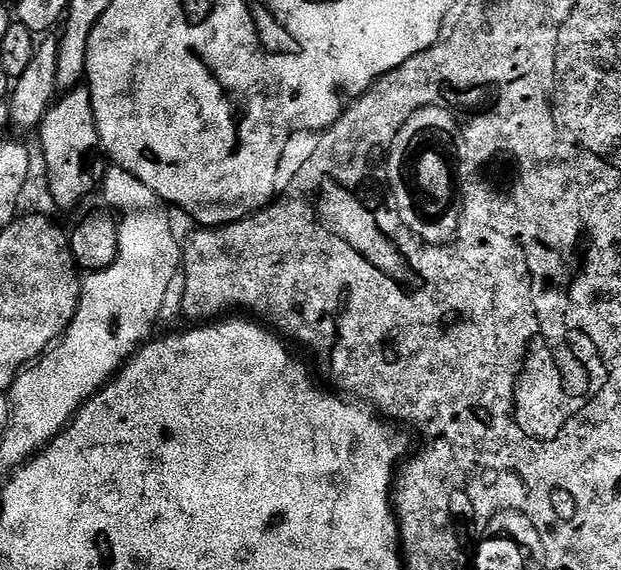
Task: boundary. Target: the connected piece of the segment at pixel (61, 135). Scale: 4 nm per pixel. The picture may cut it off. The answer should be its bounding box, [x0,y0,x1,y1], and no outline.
[40,86,108,212]

